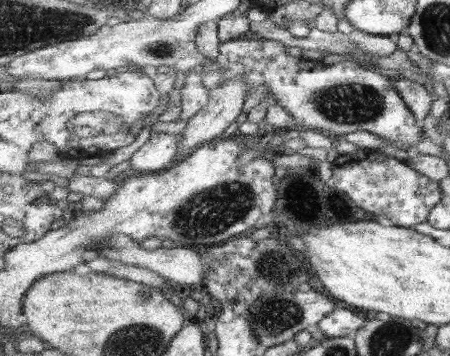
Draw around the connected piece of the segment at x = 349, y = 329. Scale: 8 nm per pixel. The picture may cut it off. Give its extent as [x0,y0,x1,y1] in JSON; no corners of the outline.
[317,307,370,338]

